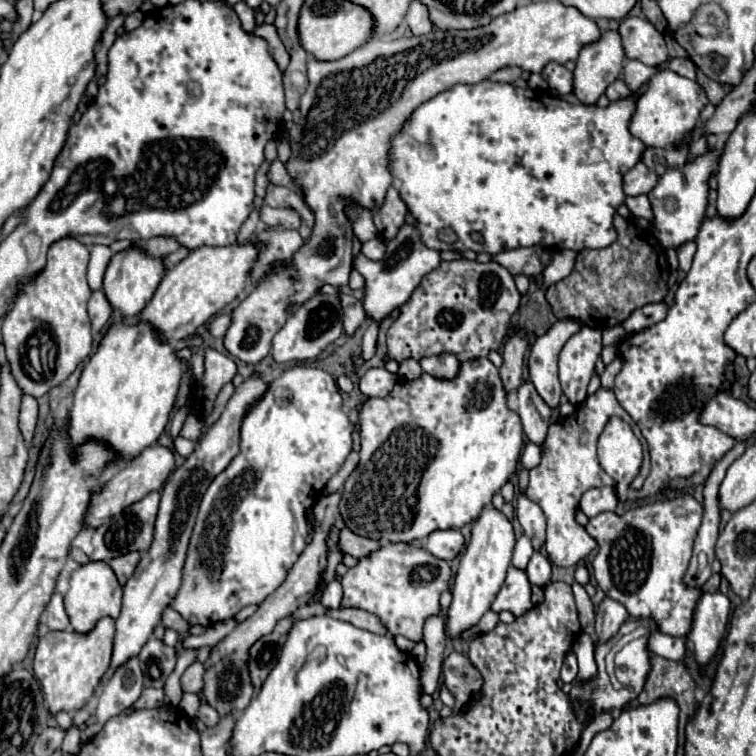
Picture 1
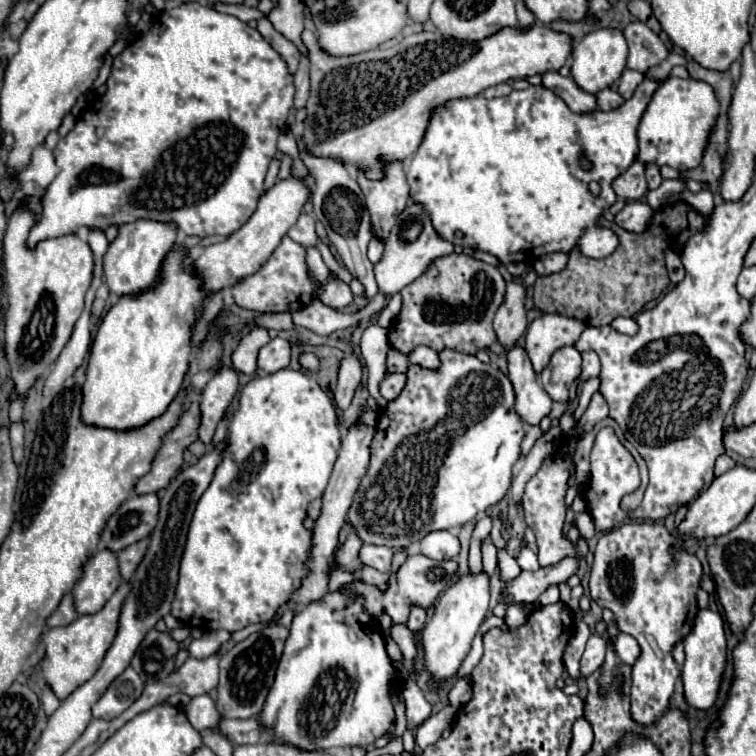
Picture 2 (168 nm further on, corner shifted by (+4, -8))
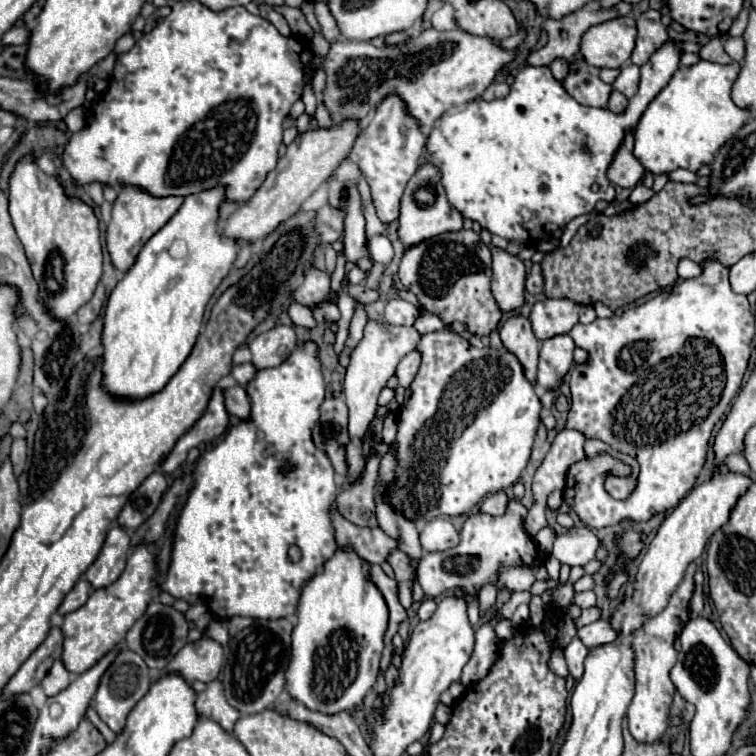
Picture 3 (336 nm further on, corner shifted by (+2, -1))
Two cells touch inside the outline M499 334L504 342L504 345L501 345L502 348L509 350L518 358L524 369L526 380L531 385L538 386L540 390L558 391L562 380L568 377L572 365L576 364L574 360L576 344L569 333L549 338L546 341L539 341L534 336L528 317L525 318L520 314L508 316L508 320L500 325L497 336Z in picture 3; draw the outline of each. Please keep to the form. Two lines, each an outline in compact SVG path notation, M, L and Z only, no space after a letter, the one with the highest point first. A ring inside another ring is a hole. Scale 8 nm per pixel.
M520 314L508 316L508 320L500 325L497 336L499 334L504 342L502 348L509 350L518 358L526 380L537 386L541 341L535 338L529 318Z
M569 333L549 340L541 341L537 386L540 390L556 390L562 380L568 377L572 365L575 365L574 351L576 344Z

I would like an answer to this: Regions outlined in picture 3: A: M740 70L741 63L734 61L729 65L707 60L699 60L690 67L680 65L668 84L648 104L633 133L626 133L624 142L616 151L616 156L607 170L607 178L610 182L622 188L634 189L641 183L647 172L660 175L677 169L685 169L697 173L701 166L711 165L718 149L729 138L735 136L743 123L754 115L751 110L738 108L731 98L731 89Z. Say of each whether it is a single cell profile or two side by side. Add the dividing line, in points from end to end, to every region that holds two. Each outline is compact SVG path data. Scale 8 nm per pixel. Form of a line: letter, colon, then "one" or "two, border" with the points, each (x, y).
A: two, border (633, 133), (633, 155), (647, 171)

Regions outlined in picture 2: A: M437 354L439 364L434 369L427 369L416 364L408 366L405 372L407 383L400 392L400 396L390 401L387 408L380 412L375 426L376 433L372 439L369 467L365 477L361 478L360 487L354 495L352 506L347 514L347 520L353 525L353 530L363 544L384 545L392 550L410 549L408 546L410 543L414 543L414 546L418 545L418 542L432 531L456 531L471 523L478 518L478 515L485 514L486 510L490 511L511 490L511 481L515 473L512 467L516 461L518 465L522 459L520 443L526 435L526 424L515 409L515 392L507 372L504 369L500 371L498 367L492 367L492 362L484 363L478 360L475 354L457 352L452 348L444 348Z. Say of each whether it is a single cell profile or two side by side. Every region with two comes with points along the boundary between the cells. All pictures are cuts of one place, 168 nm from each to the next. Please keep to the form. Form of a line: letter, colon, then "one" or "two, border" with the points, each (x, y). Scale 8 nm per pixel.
A: one

